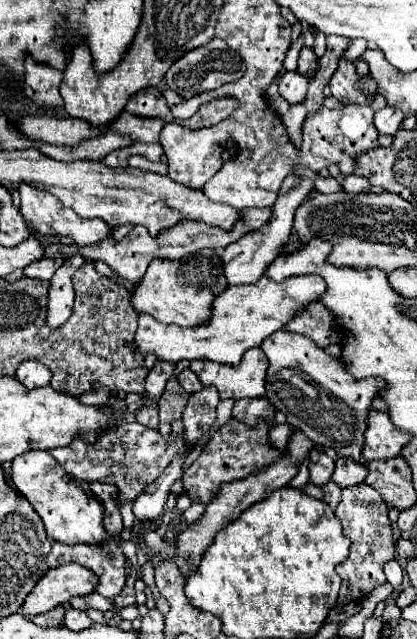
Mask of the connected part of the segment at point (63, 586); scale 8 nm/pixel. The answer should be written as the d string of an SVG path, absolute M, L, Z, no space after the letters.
M78 563L54 567L40 579L40 583L36 583L32 595L28 595L20 613L22 615L48 613L50 609L70 601L72 597L86 597L94 593L96 585L98 585L96 573Z

